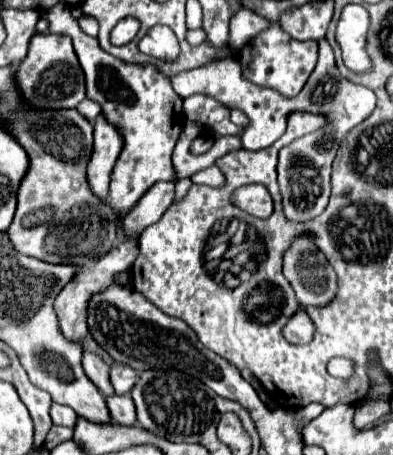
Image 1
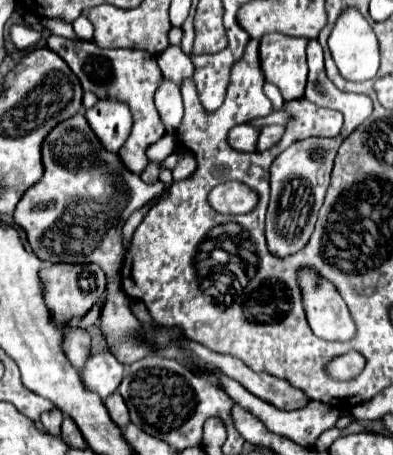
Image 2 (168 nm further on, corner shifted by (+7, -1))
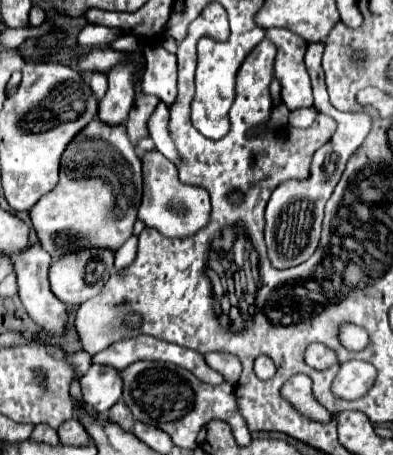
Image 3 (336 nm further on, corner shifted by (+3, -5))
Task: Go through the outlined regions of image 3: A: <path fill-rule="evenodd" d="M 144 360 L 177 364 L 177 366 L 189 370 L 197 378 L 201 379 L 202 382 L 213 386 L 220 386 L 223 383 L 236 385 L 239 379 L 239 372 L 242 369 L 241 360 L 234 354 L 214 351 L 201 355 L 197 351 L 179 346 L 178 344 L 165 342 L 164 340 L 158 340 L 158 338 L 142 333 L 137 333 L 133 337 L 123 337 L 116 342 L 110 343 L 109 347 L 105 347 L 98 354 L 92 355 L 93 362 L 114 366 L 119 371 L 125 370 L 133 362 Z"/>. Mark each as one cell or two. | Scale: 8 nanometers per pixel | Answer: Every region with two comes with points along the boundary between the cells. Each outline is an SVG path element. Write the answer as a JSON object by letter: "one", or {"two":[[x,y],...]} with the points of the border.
{"A":{"two":[[204,355],[204,360],[216,369],[227,382]]}}

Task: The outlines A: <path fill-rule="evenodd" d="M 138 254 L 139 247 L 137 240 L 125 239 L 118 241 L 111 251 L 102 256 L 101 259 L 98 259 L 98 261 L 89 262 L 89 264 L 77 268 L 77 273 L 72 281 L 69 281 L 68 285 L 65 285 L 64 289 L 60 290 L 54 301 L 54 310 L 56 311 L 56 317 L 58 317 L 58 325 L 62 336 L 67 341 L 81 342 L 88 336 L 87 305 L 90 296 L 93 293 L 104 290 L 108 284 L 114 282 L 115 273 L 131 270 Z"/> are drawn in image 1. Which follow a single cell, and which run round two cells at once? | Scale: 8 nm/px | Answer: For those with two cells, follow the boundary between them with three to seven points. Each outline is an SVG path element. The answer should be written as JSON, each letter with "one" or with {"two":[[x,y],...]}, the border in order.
{"A":"one"}

